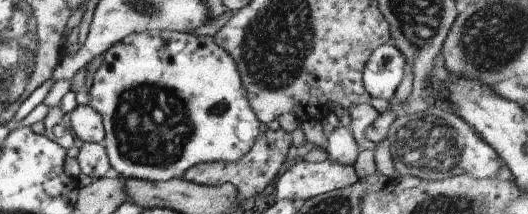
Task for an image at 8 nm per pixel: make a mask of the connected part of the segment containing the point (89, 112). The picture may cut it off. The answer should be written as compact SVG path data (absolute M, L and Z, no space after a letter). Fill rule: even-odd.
M89 104L78 105L70 114L72 132L85 143L102 143L105 128L100 114Z

